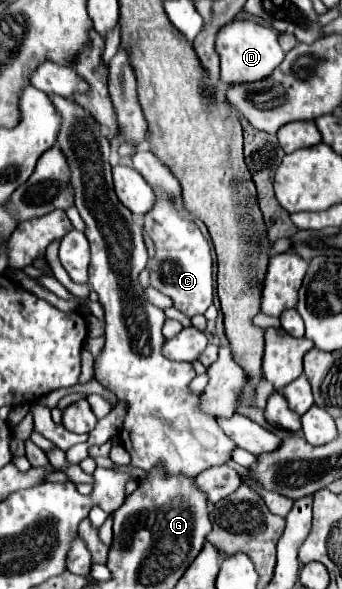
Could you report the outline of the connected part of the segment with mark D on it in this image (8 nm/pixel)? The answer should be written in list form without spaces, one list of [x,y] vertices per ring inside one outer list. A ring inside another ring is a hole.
[[[236,18],[234,22],[228,22],[218,32],[216,50],[220,56],[220,66],[222,66],[220,78],[224,84],[262,80],[268,74],[272,74],[272,70],[284,60],[284,52],[278,44],[278,34],[272,28],[266,28],[248,18]]]

